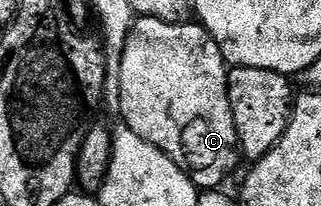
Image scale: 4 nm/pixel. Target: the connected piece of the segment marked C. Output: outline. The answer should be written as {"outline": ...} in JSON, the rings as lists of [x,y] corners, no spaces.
{"outline":[[[138,16],[131,27],[128,34],[127,44],[124,46],[123,64],[120,66],[120,116],[123,116],[125,127],[132,129],[136,134],[140,134],[140,138],[144,138],[148,142],[152,142],[152,146],[156,146],[164,154],[168,154],[168,158],[172,158],[172,162],[176,162],[176,166],[180,166],[180,170],[184,170],[189,174],[191,182],[200,190],[218,190],[223,187],[222,183],[229,178],[234,172],[234,167],[240,161],[240,149],[238,147],[238,135],[236,134],[236,126],[232,118],[232,106],[228,98],[228,86],[226,78],[228,75],[228,65],[218,43],[213,40],[209,32],[197,22],[171,22],[161,20],[160,18],[152,18],[151,16]]]}

